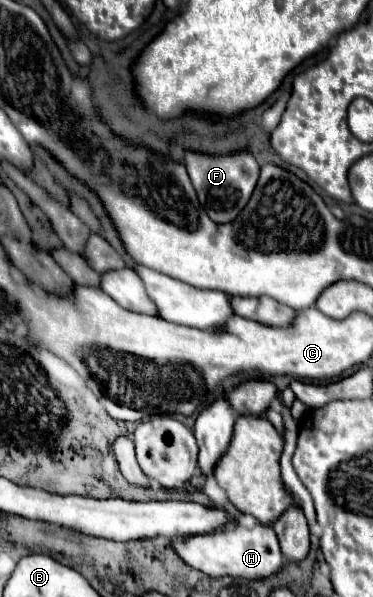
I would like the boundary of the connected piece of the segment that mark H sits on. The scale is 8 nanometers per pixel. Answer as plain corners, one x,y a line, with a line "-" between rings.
257,524
253,528
235,526
227,532
191,536
187,544
173,544
175,552
195,570
207,574
209,578
239,578
239,580
265,580
279,574
285,566
285,558
279,548
277,534
273,526

